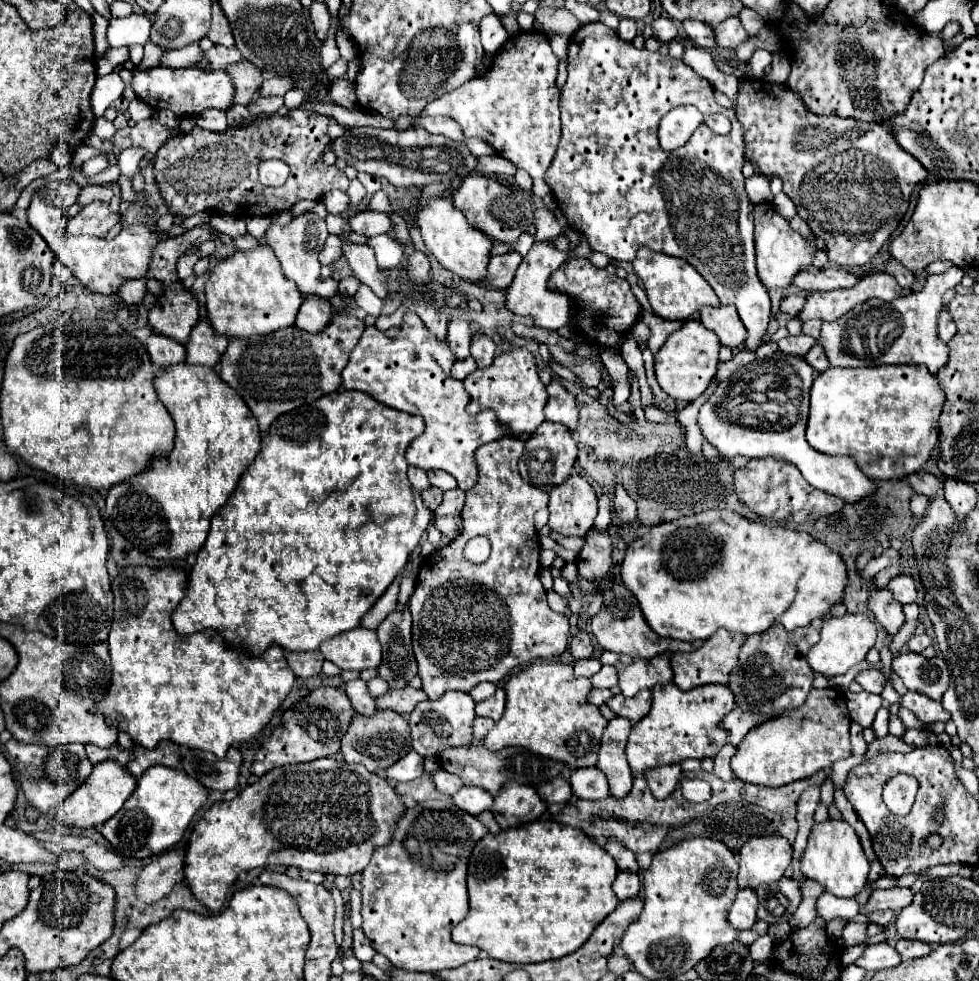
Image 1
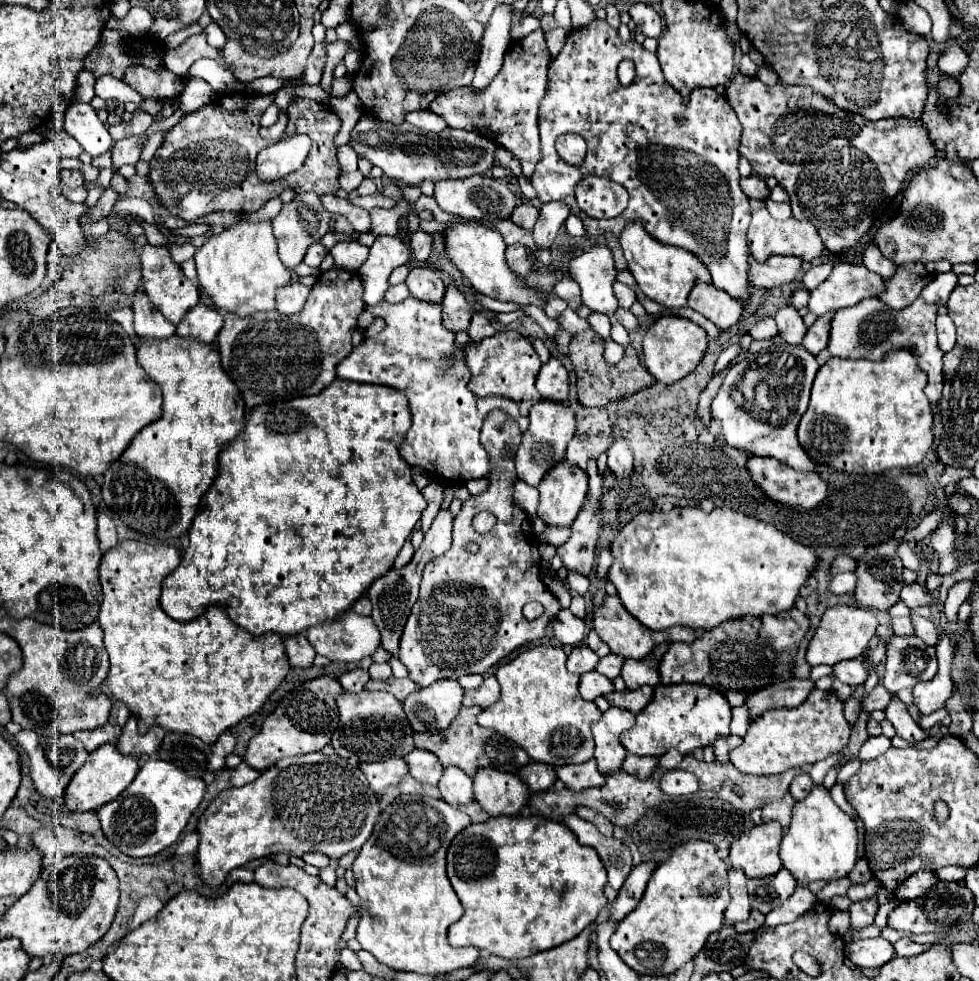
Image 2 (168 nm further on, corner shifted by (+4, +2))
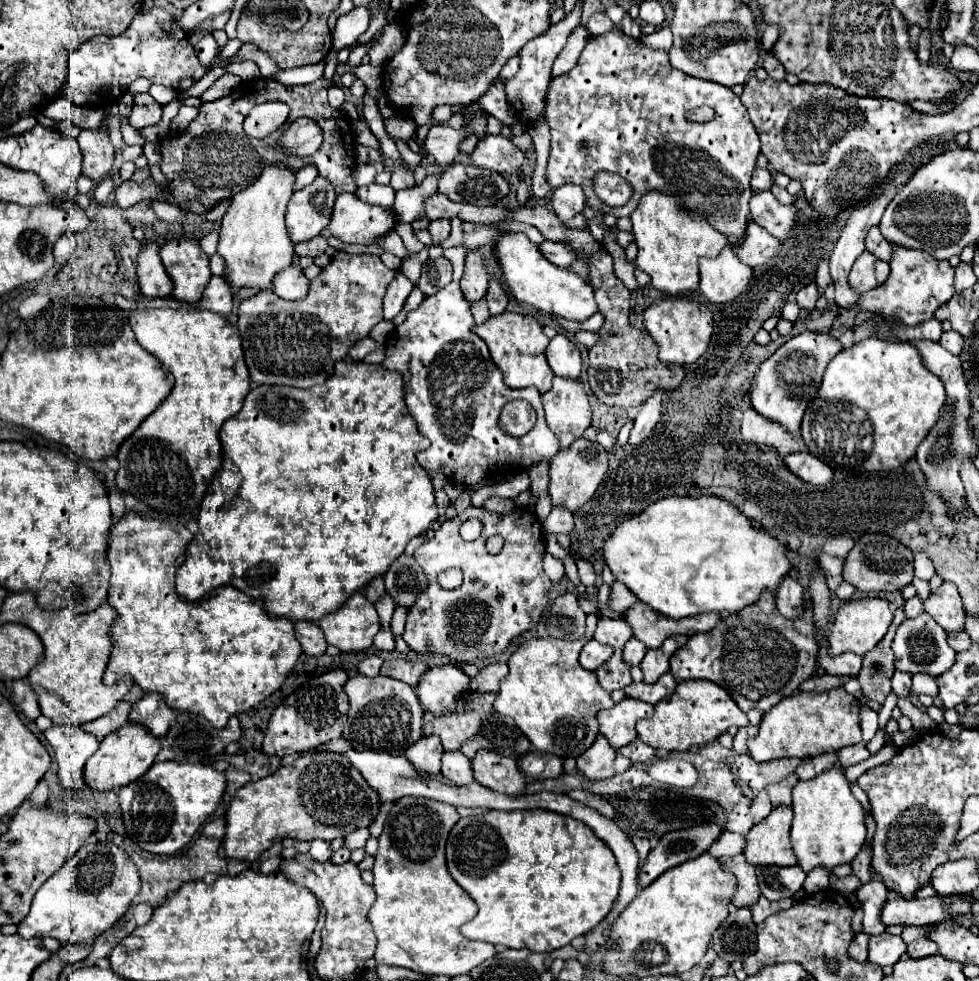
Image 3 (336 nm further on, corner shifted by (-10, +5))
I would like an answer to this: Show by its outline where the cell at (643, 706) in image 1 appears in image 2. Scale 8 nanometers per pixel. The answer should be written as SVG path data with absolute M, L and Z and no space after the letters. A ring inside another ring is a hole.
M645 685L645 687L639 687L635 691L613 691L609 695L605 695L605 699L615 705L615 707L621 707L621 709L629 709L633 713L639 713L653 697L653 687Z

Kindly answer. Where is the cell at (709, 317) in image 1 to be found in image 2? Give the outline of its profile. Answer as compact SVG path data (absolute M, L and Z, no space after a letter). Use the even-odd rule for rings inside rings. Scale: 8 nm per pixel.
M707 283L693 285L687 305L693 311L705 315L709 321L713 321L723 331L733 327L741 319L741 311L743 311L743 303L737 303L737 299L733 299L725 291L713 285L707 285Z

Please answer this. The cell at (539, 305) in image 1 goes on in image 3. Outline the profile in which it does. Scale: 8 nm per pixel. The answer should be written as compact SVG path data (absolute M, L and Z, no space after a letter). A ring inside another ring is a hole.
M565 184L563 188L557 188L553 192L551 206L553 206L553 212L557 214L557 218L565 224L573 216L583 212L583 208L585 208L583 190L579 186L575 186L575 184Z

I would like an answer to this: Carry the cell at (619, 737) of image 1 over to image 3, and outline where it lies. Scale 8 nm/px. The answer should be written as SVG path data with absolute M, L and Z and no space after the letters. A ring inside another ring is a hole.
M625 698L623 702L615 704L611 710L601 710L597 714L599 732L609 740L611 748L619 750L637 738L635 724L651 716L653 716L651 704L633 700L633 698Z

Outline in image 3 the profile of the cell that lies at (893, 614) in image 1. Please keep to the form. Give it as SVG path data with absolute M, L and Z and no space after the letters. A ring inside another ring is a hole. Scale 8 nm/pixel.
M865 534L845 560L843 580L861 592L899 592L913 580L913 552L887 534Z

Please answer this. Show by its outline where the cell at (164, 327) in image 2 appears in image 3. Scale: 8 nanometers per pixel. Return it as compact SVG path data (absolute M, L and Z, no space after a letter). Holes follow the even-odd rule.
M155 242L147 244L139 254L137 264L137 276L139 276L139 288L143 296L157 298L157 296L171 296L173 284L161 264L159 258L159 246Z

